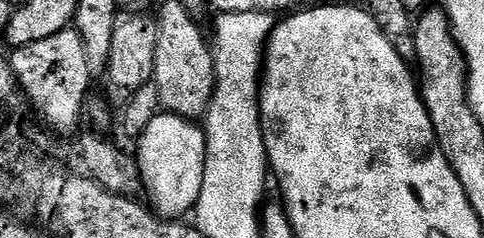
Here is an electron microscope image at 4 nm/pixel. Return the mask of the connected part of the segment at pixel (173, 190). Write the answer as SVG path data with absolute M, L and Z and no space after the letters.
M166 111L145 127L142 137L138 138L139 174L142 188L151 196L149 205L158 216L164 219L183 219L194 210L201 195L201 183L205 175L205 155L207 154L207 135L199 129L194 120L176 117Z

